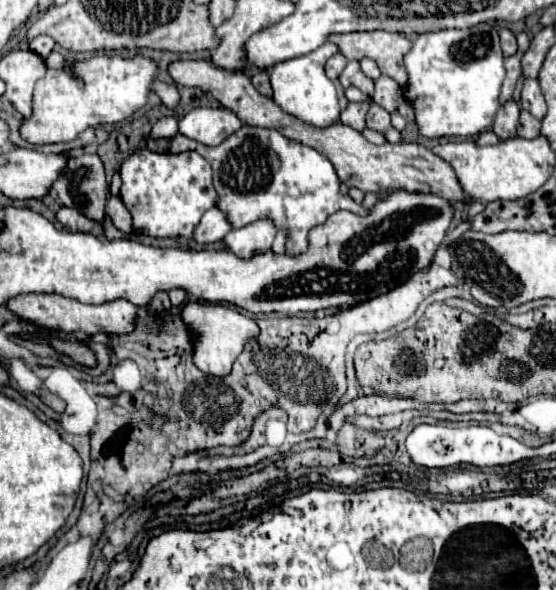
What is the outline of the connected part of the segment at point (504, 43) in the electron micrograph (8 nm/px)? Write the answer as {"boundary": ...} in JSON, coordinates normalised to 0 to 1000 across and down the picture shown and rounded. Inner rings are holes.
{"boundary":[[[901,49],[897,53],[897,63],[901,63],[901,80],[905,80],[905,93],[915,97],[930,86],[930,69],[926,69],[926,59],[915,53],[915,49]]]}

